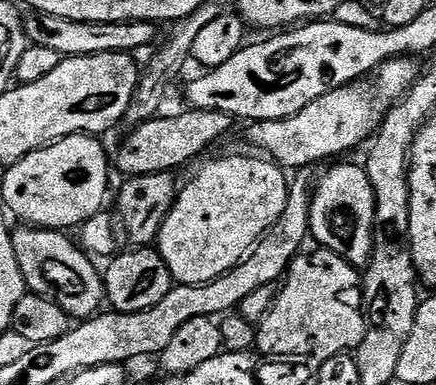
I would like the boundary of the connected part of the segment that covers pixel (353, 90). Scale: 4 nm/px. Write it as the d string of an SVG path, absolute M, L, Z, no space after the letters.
M412 57L388 59L371 75L347 83L344 87L334 89L318 101L310 101L306 109L294 113L285 119L261 119L253 122L248 131L248 139L273 163L281 168L296 167L308 169L311 163L320 163L323 159L335 160L344 157L351 147L359 143L367 144L375 136L388 110L403 99L418 78L417 60Z

